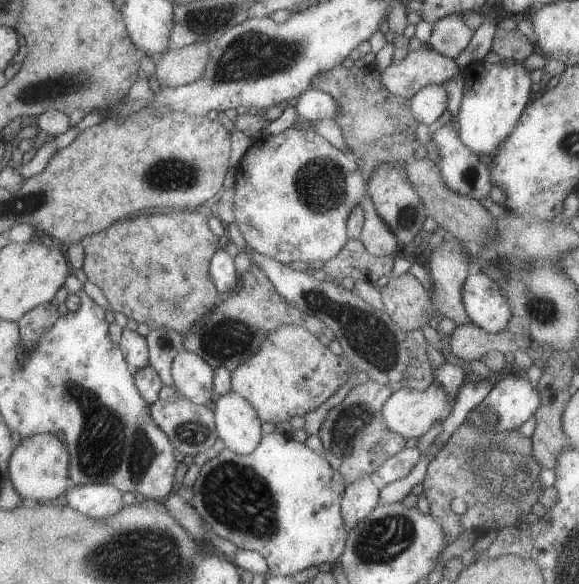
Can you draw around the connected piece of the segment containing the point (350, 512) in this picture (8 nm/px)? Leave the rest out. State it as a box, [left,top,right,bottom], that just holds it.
[339,477,379,531]

